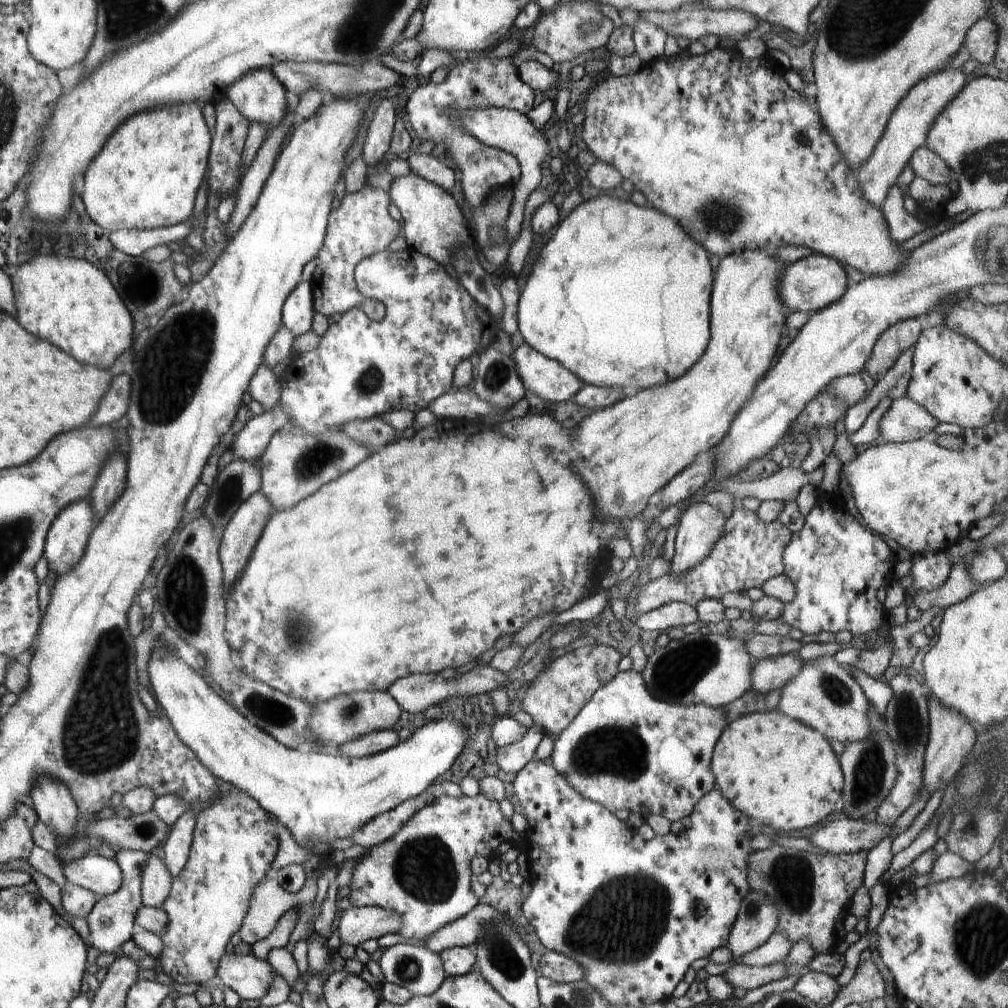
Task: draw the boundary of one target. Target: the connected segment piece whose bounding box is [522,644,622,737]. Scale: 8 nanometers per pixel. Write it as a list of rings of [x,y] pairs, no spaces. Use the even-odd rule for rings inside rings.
[[[609,644],[587,645],[565,652],[536,675],[523,696],[522,710],[530,714],[533,724],[540,726],[545,734],[554,734],[557,737],[562,730],[566,730],[566,726],[574,720],[582,706],[590,702],[594,692],[614,680],[619,673],[620,660],[620,652]]]

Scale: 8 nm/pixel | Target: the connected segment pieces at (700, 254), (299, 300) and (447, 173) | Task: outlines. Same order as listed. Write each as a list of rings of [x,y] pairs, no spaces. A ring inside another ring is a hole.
[[[602,195],[582,202],[568,213],[558,226],[556,233],[554,232],[554,235],[539,250],[536,260],[532,263],[530,276],[519,296],[516,318],[518,318],[520,334],[531,348],[545,357],[561,362],[586,385],[622,388],[626,392],[624,396],[630,396],[630,394],[636,394],[638,390],[646,390],[656,384],[666,384],[666,382],[680,378],[704,354],[710,342],[710,298],[713,284],[714,274],[708,254],[670,216],[664,216],[664,214],[656,212],[654,208],[638,208],[632,202]]]
[[[300,281],[284,301],[282,308],[283,325],[290,329],[295,338],[298,338],[298,336],[312,331],[314,314],[312,286],[309,282]]]
[[[416,150],[415,152],[409,151],[405,155],[409,168],[416,176],[426,178],[428,182],[438,184],[440,188],[447,190],[449,193],[454,187],[456,176],[454,169],[448,167],[440,158],[434,158],[432,154],[424,154]]]

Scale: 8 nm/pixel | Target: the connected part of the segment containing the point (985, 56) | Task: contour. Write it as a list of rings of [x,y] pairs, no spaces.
[[[988,14],[966,32],[964,46],[970,52],[970,58],[979,64],[992,64],[995,61],[998,42],[998,26]]]

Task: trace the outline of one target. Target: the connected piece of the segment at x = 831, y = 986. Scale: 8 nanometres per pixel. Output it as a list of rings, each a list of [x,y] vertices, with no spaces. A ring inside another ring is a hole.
[[[810,971],[800,977],[793,989],[814,1004],[825,1007],[834,1001],[834,998],[840,992],[840,987],[836,976],[824,972]]]

